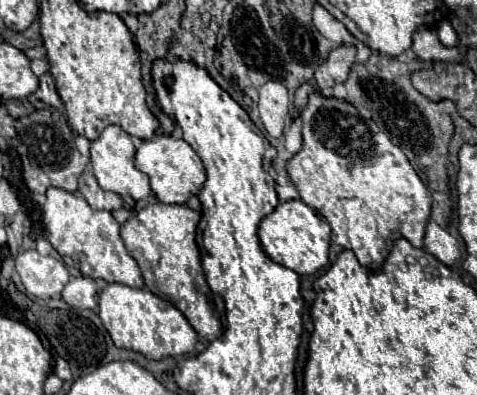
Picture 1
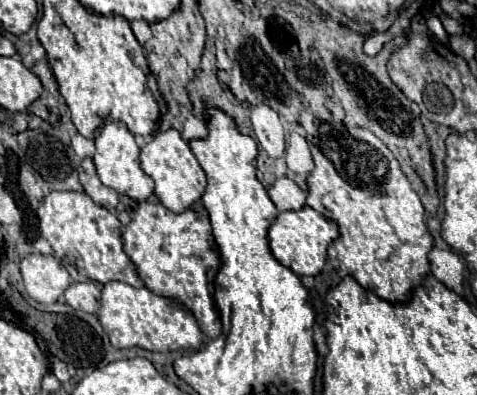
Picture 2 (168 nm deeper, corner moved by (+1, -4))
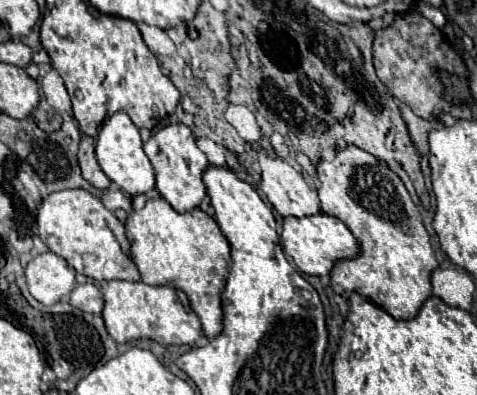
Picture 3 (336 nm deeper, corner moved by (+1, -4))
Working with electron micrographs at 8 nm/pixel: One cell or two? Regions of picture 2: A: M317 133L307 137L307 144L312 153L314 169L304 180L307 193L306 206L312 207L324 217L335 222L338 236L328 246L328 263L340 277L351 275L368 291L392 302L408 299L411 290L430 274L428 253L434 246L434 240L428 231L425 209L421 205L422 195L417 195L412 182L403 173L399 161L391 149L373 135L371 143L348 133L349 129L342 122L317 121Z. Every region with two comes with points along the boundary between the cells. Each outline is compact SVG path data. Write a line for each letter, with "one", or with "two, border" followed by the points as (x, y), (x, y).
A: one

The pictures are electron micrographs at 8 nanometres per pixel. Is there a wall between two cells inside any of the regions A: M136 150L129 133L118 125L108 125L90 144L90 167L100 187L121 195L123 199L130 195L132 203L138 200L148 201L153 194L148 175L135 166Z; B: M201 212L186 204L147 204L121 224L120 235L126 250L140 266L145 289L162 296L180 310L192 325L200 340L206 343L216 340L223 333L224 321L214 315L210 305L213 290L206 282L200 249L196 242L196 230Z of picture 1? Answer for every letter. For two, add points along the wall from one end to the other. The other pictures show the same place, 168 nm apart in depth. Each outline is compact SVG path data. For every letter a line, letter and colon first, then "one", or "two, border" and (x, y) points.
A: one
B: one

